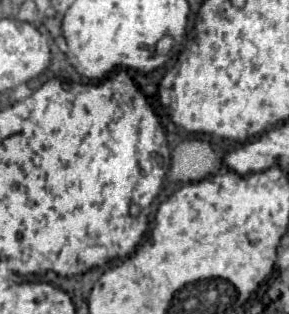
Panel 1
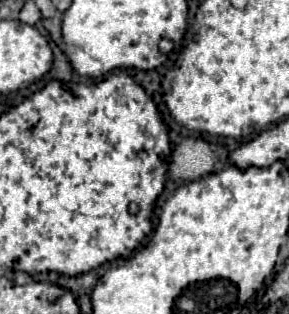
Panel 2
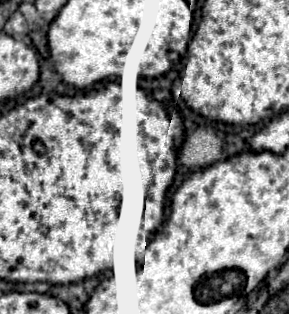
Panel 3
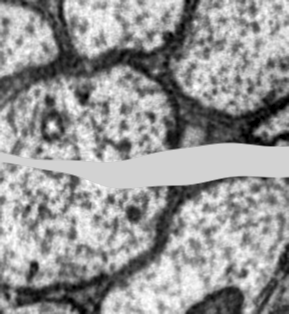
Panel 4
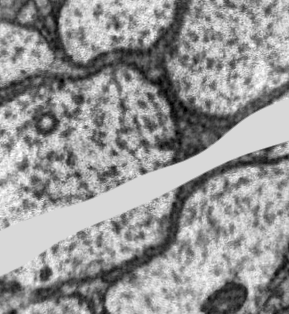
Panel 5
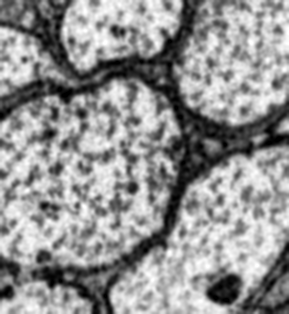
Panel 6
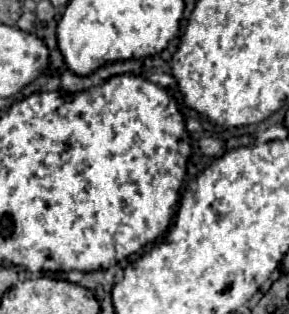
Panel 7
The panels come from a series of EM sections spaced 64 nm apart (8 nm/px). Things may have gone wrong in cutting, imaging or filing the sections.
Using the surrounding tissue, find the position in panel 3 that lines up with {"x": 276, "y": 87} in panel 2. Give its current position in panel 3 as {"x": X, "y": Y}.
{"x": 284, "y": 77}

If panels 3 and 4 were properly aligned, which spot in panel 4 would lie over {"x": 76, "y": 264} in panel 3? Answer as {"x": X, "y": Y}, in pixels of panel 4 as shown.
{"x": 86, "y": 266}

